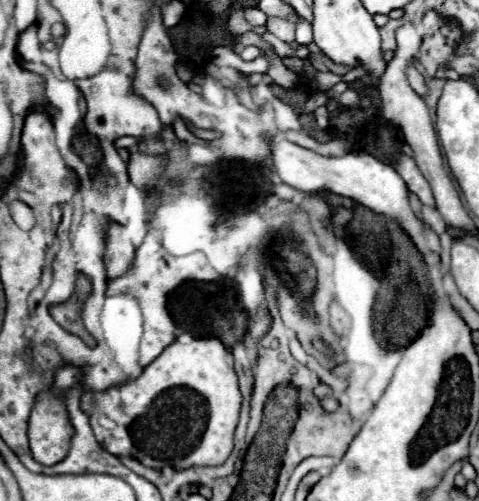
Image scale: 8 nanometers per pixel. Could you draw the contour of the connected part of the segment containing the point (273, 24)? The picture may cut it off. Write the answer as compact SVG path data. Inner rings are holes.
M270 17L268 23L266 23L266 27L268 27L268 31L274 33L278 39L282 39L282 41L286 41L286 43L292 43L292 41L294 41L294 29L296 29L296 27L294 27L292 21Z

